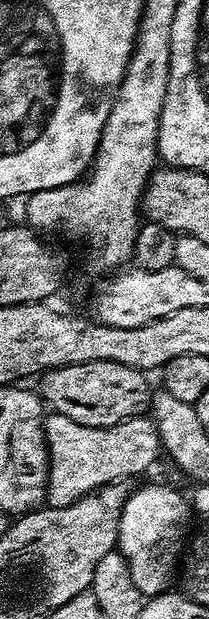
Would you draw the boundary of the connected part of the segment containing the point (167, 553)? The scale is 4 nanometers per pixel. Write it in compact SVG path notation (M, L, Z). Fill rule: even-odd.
M143 486L140 490L130 491L121 512L117 549L125 556L133 584L137 584L144 599L150 600L172 589L171 577L174 574L176 577L185 550L187 521L191 514L192 503L188 499L186 502L171 486Z

